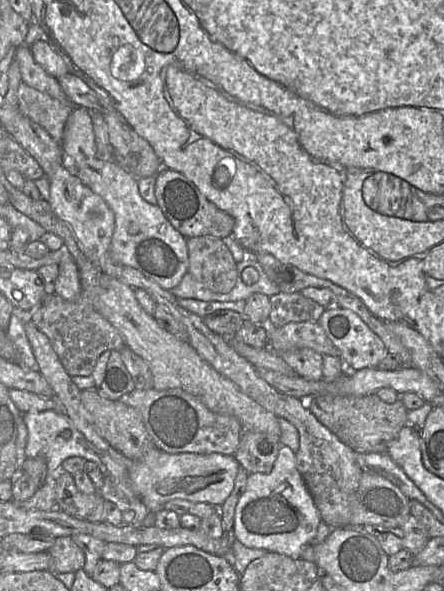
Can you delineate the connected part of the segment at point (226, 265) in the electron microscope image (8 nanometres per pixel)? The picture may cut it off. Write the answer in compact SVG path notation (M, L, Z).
M209 236L186 240L188 273L214 293L230 292L236 285L237 263L224 241Z

